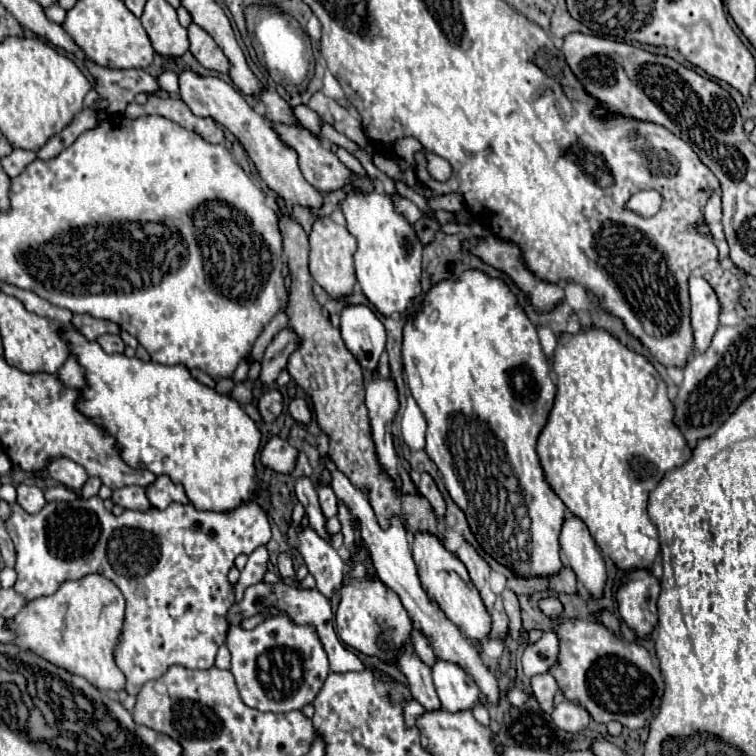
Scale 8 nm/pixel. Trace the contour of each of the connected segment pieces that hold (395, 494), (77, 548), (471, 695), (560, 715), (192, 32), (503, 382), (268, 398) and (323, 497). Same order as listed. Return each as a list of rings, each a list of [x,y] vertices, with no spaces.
[[[277,199],[279,209],[279,229],[283,235],[283,253],[287,257],[289,275],[291,275],[291,287],[289,287],[289,301],[285,307],[287,313],[287,327],[299,335],[301,343],[299,347],[289,355],[287,371],[293,377],[293,381],[305,389],[305,393],[313,401],[315,417],[321,427],[321,431],[329,437],[329,453],[331,459],[335,459],[335,467],[345,473],[355,487],[361,491],[369,491],[369,503],[375,511],[375,517],[383,529],[389,527],[391,517],[399,517],[407,531],[415,533],[431,533],[439,537],[439,541],[445,541],[445,537],[437,531],[437,517],[433,513],[431,503],[423,499],[421,495],[405,493],[401,491],[383,471],[379,471],[379,461],[375,459],[375,443],[371,439],[371,425],[367,417],[365,407],[365,381],[363,381],[363,369],[359,367],[357,359],[347,351],[339,329],[331,325],[331,321],[323,315],[321,305],[317,303],[313,289],[311,289],[311,275],[307,269],[307,255],[309,255],[309,243],[307,233],[303,227],[291,217],[285,215],[285,201]]]
[[[91,497],[91,499],[75,499],[71,503],[67,501],[61,501],[61,503],[47,503],[39,513],[35,515],[29,515],[25,513],[17,503],[11,503],[11,515],[9,519],[5,521],[5,529],[7,533],[11,535],[13,539],[13,545],[15,545],[15,553],[17,553],[17,563],[15,563],[15,571],[17,571],[17,581],[13,585],[13,589],[23,595],[27,601],[29,599],[37,599],[37,597],[45,597],[45,595],[53,595],[59,585],[63,581],[69,581],[69,579],[81,579],[89,573],[99,573],[107,579],[111,579],[119,591],[123,593],[125,597],[125,603],[127,603],[127,609],[125,609],[125,623],[123,623],[123,631],[119,635],[119,643],[115,647],[115,663],[117,667],[123,671],[127,683],[125,683],[125,691],[129,695],[137,695],[139,689],[151,681],[151,679],[159,679],[159,675],[163,675],[171,665],[183,665],[187,669],[211,669],[213,667],[213,661],[215,661],[215,653],[217,649],[221,647],[221,643],[225,641],[227,637],[227,629],[229,629],[229,623],[227,623],[227,611],[229,607],[235,603],[235,595],[233,595],[233,589],[231,589],[231,583],[227,581],[227,573],[229,569],[233,567],[233,561],[239,553],[253,553],[259,545],[267,545],[267,541],[271,539],[271,527],[269,527],[269,521],[267,521],[267,515],[265,511],[257,505],[257,503],[241,503],[239,507],[235,507],[233,511],[225,511],[225,513],[215,513],[215,511],[197,511],[195,507],[191,505],[181,505],[181,503],[171,503],[167,509],[159,511],[159,509],[149,509],[147,513],[143,511],[123,511],[121,515],[113,515],[111,511],[107,511],[103,507],[103,499],[101,497]]]
[[[437,659],[431,671],[445,711],[471,711],[479,703],[479,687],[475,687],[475,681],[459,665]]]
[[[563,701],[553,709],[555,725],[563,731],[569,731],[569,733],[583,731],[589,725],[589,719],[591,719],[589,713],[571,701]]]
[[[191,23],[189,25],[189,51],[195,55],[195,59],[211,71],[219,71],[219,73],[227,73],[231,69],[229,59],[225,57],[225,53],[217,47],[217,43],[213,41],[213,37],[203,31],[199,25]]]
[[[467,269],[467,271],[463,271],[463,275],[453,275],[451,279],[443,279],[443,283],[431,285],[431,289],[425,293],[423,307],[419,311],[407,315],[407,323],[403,327],[403,367],[407,373],[407,385],[411,389],[411,395],[415,397],[419,409],[423,411],[423,415],[427,419],[427,449],[425,451],[437,463],[439,473],[443,473],[443,483],[445,483],[449,495],[463,509],[463,513],[471,525],[471,531],[475,533],[475,537],[481,543],[481,547],[485,549],[485,553],[489,553],[493,559],[497,559],[499,563],[507,565],[513,573],[523,575],[523,577],[557,573],[563,567],[561,557],[559,557],[559,533],[561,533],[561,525],[565,519],[565,505],[555,495],[551,485],[547,483],[543,467],[541,467],[537,451],[535,451],[537,437],[553,407],[555,381],[553,381],[551,365],[541,351],[537,329],[529,321],[525,311],[521,309],[517,295],[509,289],[507,281],[503,277],[489,277],[481,269]]]
[[[267,389],[263,397],[257,401],[257,407],[259,407],[263,421],[273,421],[283,411],[283,397],[277,389]]]
[[[319,485],[319,487],[317,487],[317,495],[319,495],[319,505],[321,505],[323,515],[325,515],[327,519],[333,517],[333,515],[337,515],[337,497],[335,497],[333,489]]]

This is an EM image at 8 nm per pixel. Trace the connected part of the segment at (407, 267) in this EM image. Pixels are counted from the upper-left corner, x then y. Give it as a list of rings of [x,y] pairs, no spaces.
[[[351,189],[341,201],[341,211],[347,221],[345,227],[357,239],[357,251],[353,255],[355,273],[367,299],[383,315],[391,315],[393,311],[411,313],[415,299],[421,293],[419,275],[423,251],[413,225],[395,211],[393,199],[389,195],[375,191],[363,193],[359,189]]]

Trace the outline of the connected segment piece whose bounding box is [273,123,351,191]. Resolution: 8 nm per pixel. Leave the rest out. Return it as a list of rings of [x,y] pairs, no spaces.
[[[273,123],[273,129],[287,147],[297,151],[301,173],[309,185],[319,191],[333,191],[349,181],[351,171],[309,129],[299,123]]]

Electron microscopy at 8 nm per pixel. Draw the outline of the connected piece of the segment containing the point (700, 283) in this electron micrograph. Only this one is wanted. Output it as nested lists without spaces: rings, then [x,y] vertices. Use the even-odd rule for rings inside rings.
[[[697,273],[689,277],[689,301],[691,301],[691,327],[695,351],[705,351],[717,331],[721,305],[711,285]]]

